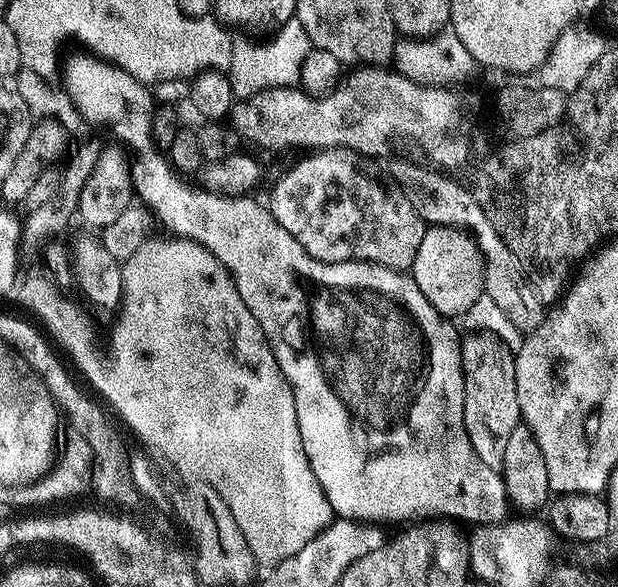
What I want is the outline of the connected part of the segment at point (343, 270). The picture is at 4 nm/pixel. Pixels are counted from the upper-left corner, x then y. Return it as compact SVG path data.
M89 58L85 68L69 68L66 70L63 91L73 100L74 106L78 108L78 112L85 122L91 122L96 116L105 120L112 114L113 108L125 108L113 120L114 134L122 140L120 143L126 149L133 147L137 152L151 151L143 153L141 160L135 162L133 160L131 164L131 188L136 199L138 196L142 200L138 201L150 213L157 212L158 222L169 231L169 234L177 238L194 240L196 244L202 244L229 271L235 286L239 290L239 298L243 298L247 310L251 310L251 314L255 314L267 342L273 345L273 353L279 362L279 370L283 370L283 378L287 378L287 382L293 391L295 418L299 422L299 438L303 442L307 462L319 482L327 502L331 502L334 513L340 519L359 520L370 524L390 526L389 524L396 522L397 516L401 520L413 520L416 516L448 514L467 521L470 525L477 526L477 516L469 519L469 512L465 512L465 508L457 508L457 500L465 500L465 468L469 468L469 492L473 492L473 496L485 496L485 508L501 508L501 513L505 517L510 515L511 505L509 495L505 489L505 480L500 472L491 470L491 466L485 465L479 459L479 454L475 454L475 450L471 446L471 438L467 438L465 419L463 418L461 340L459 335L457 336L456 330L453 329L454 321L437 313L435 306L431 306L431 302L427 302L423 290L419 290L419 286L408 271L388 268L382 264L372 264L366 260L348 260L347 262L325 264L321 260L311 258L307 254L307 250L303 250L303 246L299 246L299 242L295 242L295 238L291 238L291 234L287 234L287 230L283 230L283 226L267 222L267 208L264 203L256 204L253 200L247 200L251 198L240 196L220 196L214 192L206 192L200 186L192 188L189 185L190 181L173 169L166 153L158 150L156 142L150 137L149 131L153 121L151 107L149 108L151 100L147 95L146 85L133 77L130 72L125 72L122 68L117 68L114 64L100 58Z

